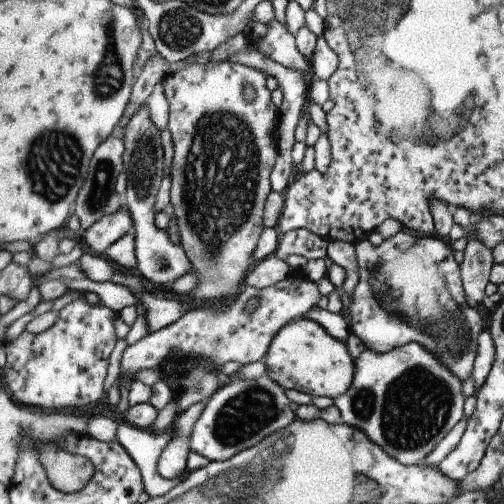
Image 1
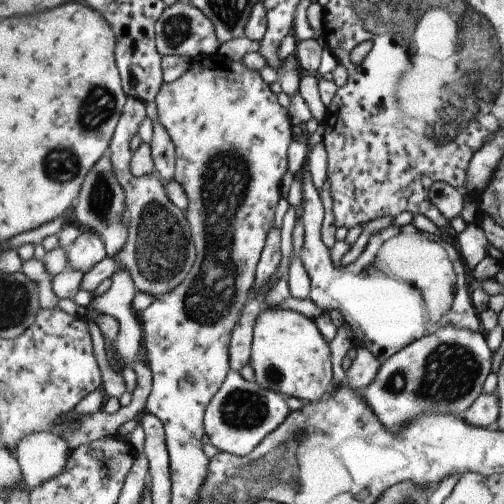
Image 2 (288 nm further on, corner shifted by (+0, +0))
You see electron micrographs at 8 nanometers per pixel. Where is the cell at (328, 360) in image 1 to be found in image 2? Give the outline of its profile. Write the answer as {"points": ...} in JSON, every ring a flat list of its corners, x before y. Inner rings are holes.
{"points":[[269,308,259,312,253,324,253,342,249,350,249,366,259,388,295,396,305,402,319,402,333,384,333,366,329,356,329,342,317,332,315,322,301,312,285,308]]}

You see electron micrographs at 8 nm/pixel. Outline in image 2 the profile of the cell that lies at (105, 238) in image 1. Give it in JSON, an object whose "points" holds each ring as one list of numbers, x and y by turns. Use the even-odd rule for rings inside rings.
{"points":[[81,230,75,242,67,250,67,268,87,274,97,262,107,256,105,246,99,240,99,234,91,230]]}

